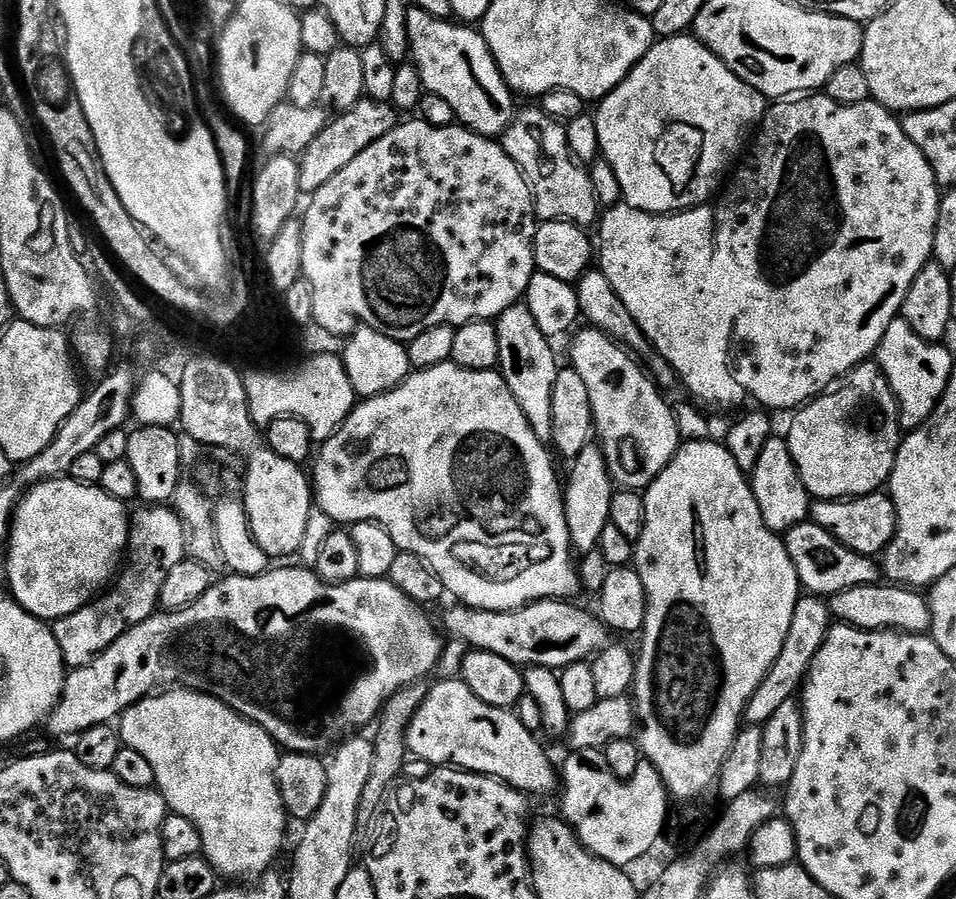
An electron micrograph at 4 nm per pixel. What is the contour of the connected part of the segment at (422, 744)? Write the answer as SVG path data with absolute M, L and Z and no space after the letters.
M463 679L444 680L441 684L433 683L429 694L408 724L407 751L415 759L425 760L433 766L451 766L465 772L476 772L479 776L493 776L511 788L529 797L548 796L558 788L558 768L552 765L550 757L540 745L540 736L532 732L517 718L515 711L507 708L495 708L482 698L478 698L466 686Z

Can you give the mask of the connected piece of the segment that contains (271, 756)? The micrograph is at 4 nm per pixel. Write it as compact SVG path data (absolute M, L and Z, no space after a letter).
M176 686L171 690L161 691L159 694L146 696L134 706L130 706L118 717L118 731L123 747L138 750L138 754L142 754L142 758L146 758L146 762L150 762L150 766L154 766L156 788L164 797L169 813L188 818L194 824L201 838L202 855L208 861L209 866L215 870L217 877L256 875L259 877L273 865L271 864L272 859L275 858L284 840L286 813L276 785L276 763L280 761L281 753L278 751L278 745L270 738L270 734L266 734L266 730L262 730L262 726L245 720L243 716L233 712L232 708L226 706L216 696L208 696L204 692L192 692L189 688Z

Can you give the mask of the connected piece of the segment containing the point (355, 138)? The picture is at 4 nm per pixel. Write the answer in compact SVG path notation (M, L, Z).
M369 98L360 100L350 110L339 113L324 127L322 134L318 134L318 138L314 138L314 142L310 142L310 146L306 146L304 151L299 153L298 182L301 193L311 194L318 190L318 186L326 186L326 182L330 182L330 178L334 178L338 170L343 170L349 162L354 162L354 158L358 158L358 154L362 154L366 146L390 134L390 130L395 128L397 123L398 113L391 103Z

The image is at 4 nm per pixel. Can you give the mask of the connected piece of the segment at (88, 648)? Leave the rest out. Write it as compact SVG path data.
M144 506L141 509L137 516L135 513L131 517L128 525L128 551L110 587L74 614L51 625L54 638L58 642L58 650L62 650L62 658L69 669L86 667L95 656L105 652L114 642L118 642L118 638L122 638L126 630L149 620L157 611L162 585L166 583L166 574L170 574L170 569L178 566L178 562L185 559L186 533L184 524L175 510L168 506Z

